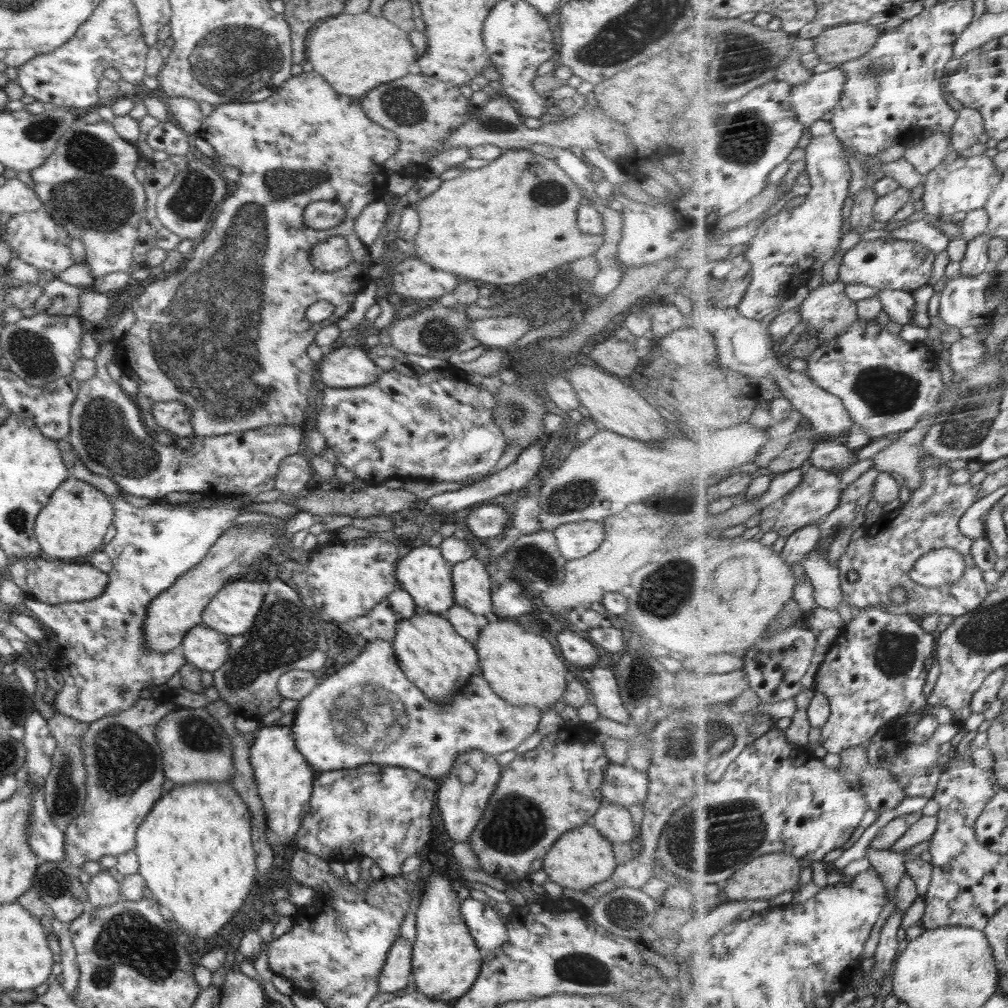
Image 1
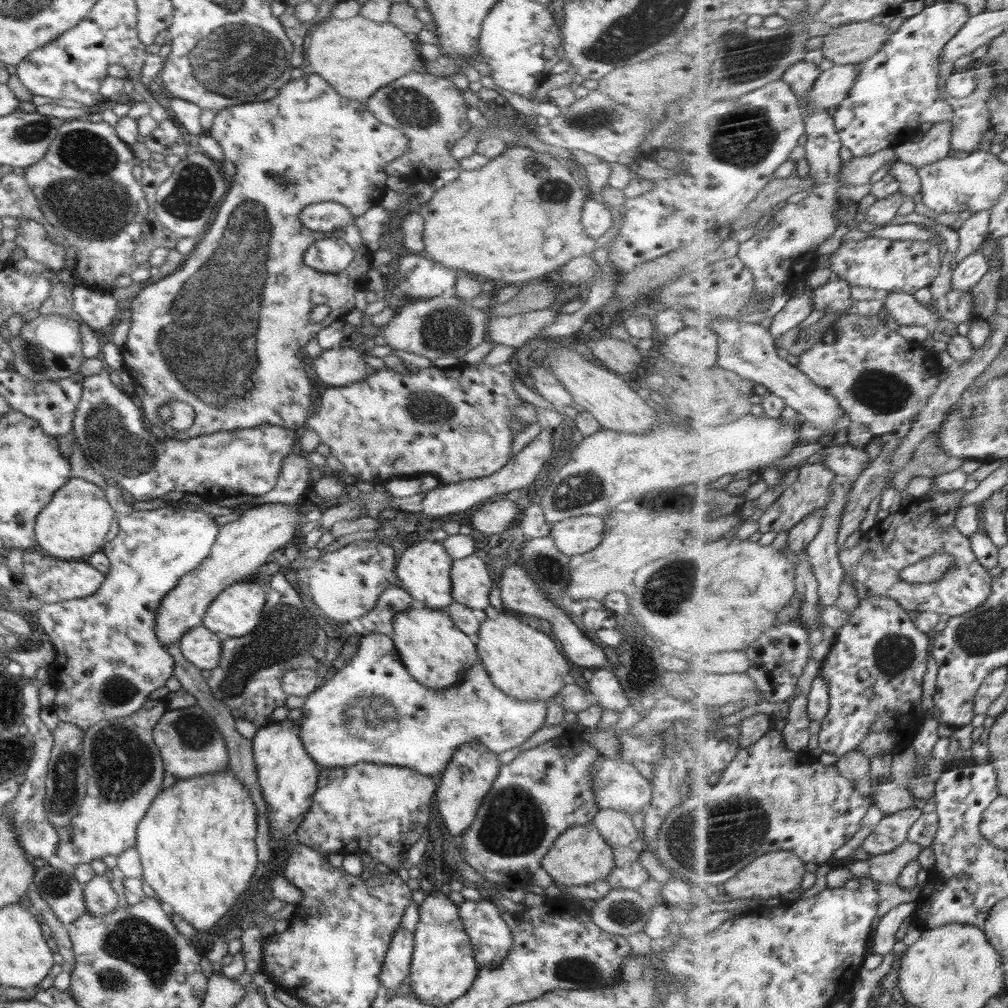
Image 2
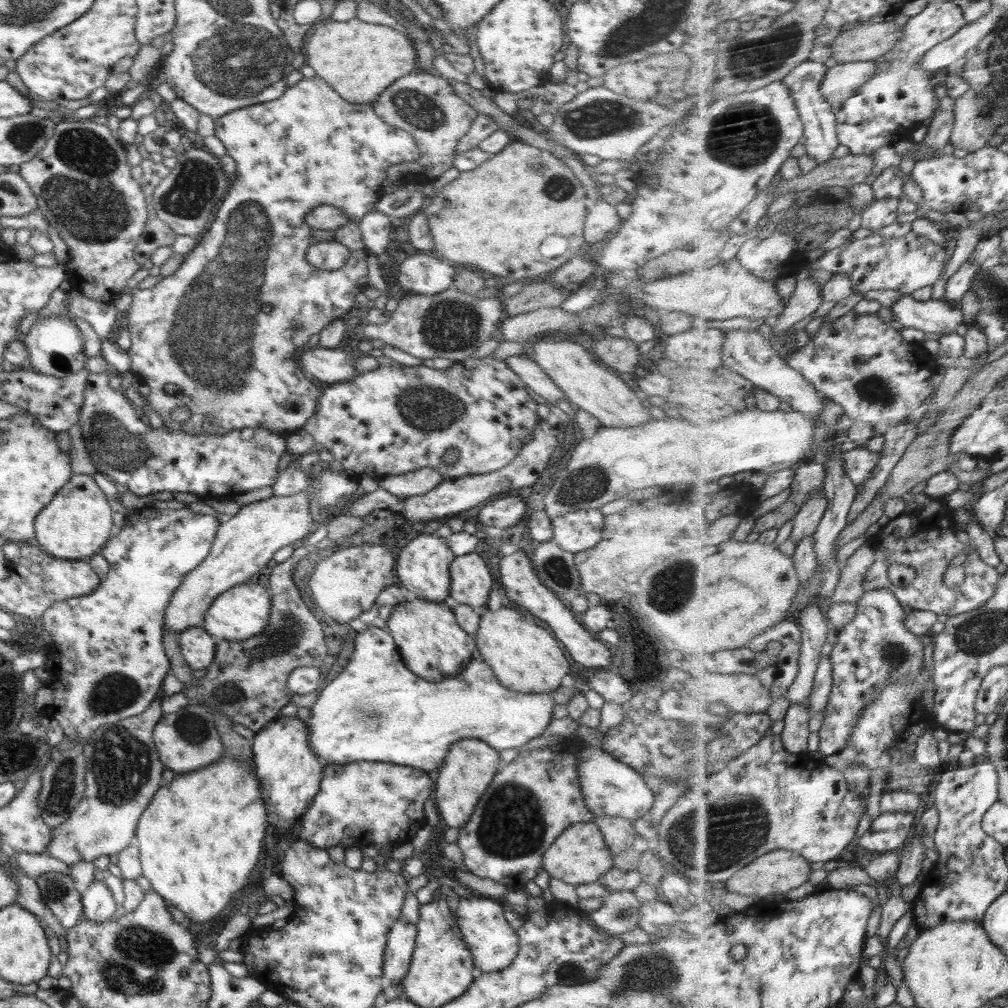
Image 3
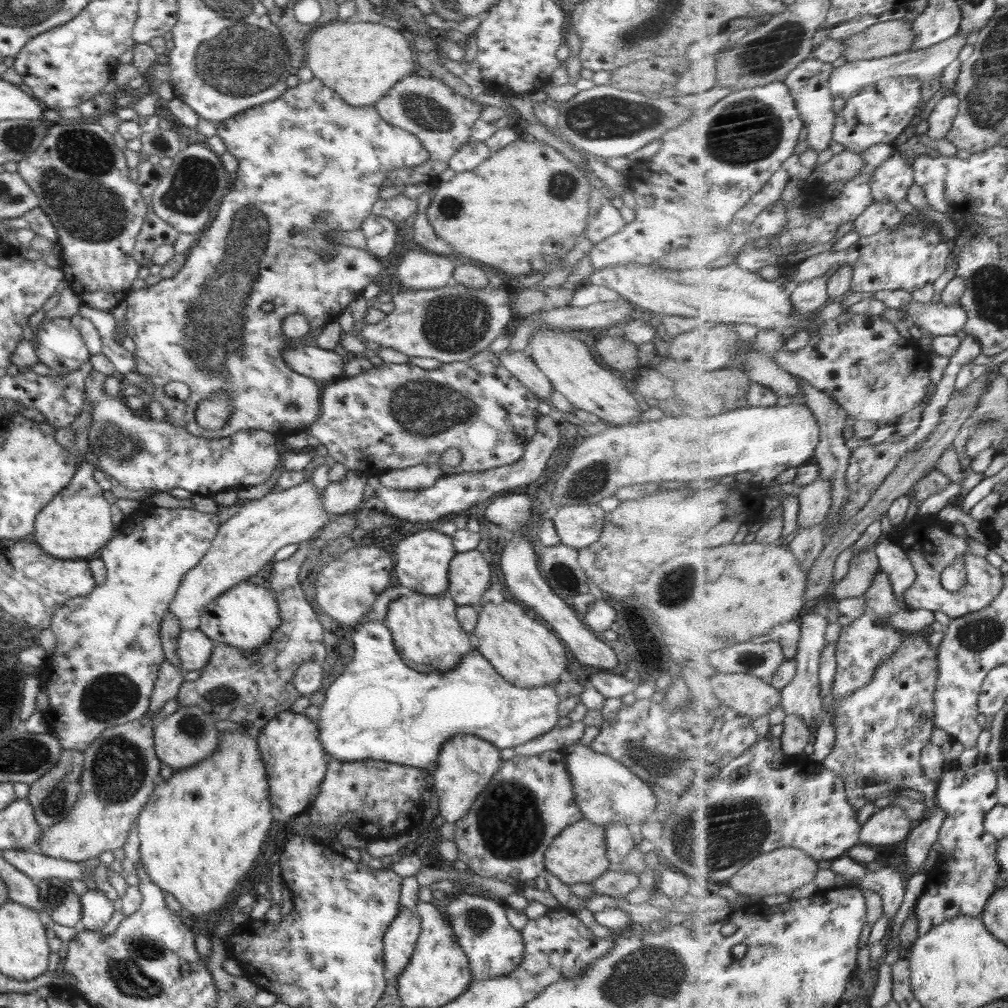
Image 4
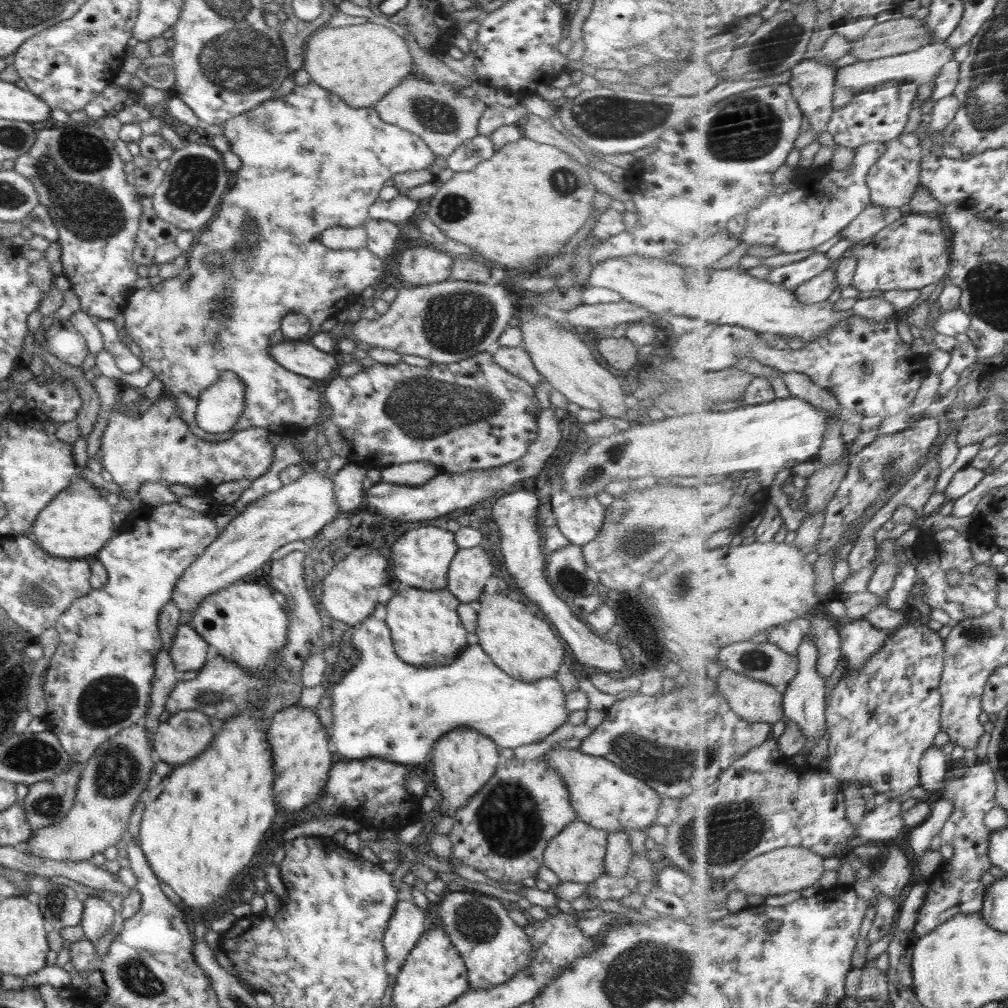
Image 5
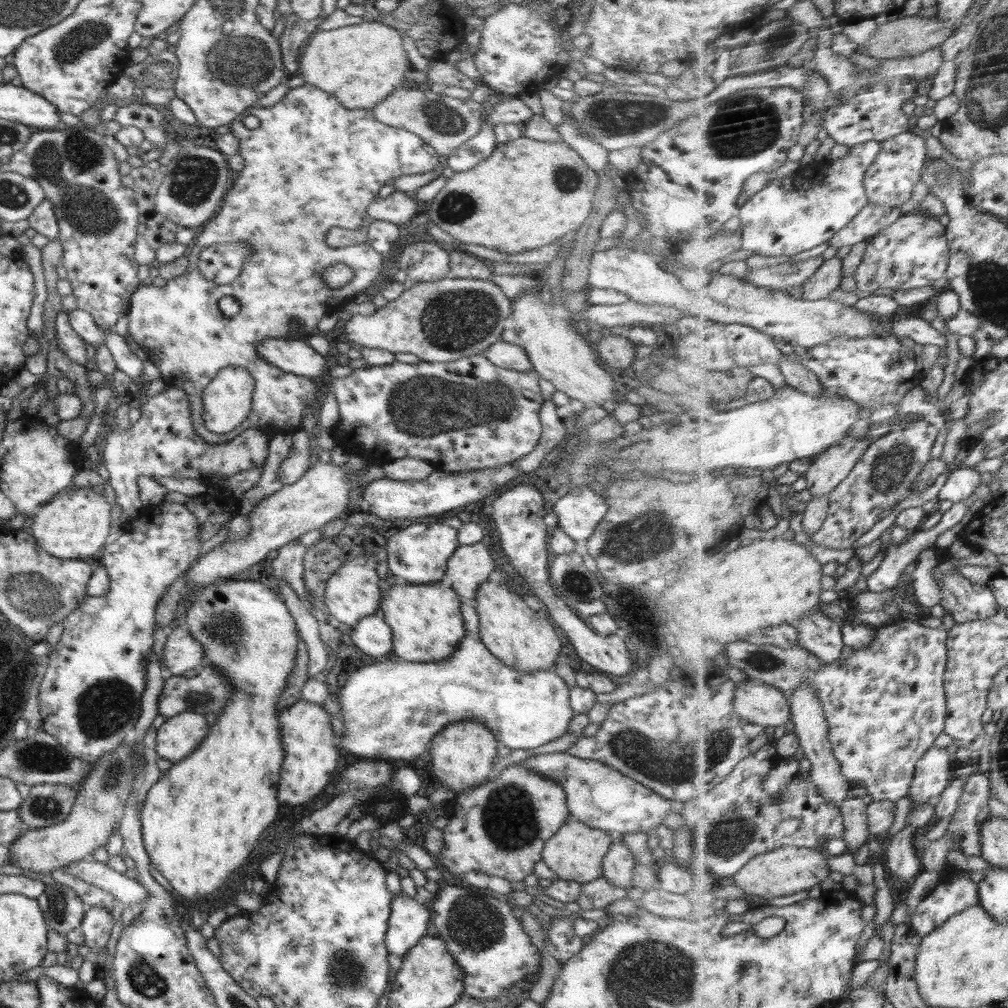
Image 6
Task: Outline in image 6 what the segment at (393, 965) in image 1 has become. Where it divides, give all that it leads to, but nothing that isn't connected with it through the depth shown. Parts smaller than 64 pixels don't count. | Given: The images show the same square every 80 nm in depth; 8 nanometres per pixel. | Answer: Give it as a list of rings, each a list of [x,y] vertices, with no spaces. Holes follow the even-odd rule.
[[[397,892],[391,904],[384,944],[389,952],[403,958],[427,934],[431,914],[419,902]]]

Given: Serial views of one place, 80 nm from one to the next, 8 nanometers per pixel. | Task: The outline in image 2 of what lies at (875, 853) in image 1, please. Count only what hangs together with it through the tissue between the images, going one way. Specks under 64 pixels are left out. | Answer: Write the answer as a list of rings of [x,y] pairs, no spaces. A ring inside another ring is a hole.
[[[908,839],[896,850],[884,854],[873,855],[871,862],[871,876],[876,881],[884,884],[897,884],[906,866],[924,852],[923,844]]]

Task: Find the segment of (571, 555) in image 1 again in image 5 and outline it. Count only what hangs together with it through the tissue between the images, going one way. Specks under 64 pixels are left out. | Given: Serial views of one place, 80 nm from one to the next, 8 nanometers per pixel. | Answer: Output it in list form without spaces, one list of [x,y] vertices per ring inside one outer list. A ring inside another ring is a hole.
[[[596,497],[571,498],[566,503],[554,507],[552,516],[560,533],[573,545],[581,546],[597,537],[604,524],[606,511],[607,507]]]

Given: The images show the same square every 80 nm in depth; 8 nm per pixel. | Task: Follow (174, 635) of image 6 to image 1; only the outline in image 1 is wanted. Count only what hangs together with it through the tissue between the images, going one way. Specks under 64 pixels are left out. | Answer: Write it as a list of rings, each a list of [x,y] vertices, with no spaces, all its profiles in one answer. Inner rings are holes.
[[[200,624],[185,633],[179,651],[187,662],[196,668],[214,672],[226,662],[229,644],[228,635]]]

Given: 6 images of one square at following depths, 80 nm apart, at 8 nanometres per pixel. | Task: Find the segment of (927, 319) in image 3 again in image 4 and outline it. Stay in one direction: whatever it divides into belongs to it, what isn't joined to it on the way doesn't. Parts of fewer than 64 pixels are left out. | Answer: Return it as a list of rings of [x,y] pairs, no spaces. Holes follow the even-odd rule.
[[[916,301],[902,308],[908,320],[931,332],[934,337],[958,334],[969,321],[969,314],[962,304],[950,306],[939,303]]]

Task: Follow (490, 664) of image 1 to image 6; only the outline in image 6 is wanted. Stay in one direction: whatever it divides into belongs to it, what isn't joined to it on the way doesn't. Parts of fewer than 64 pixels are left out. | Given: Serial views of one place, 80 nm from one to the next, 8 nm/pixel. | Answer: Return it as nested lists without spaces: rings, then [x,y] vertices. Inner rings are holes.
[[[486,580],[479,584],[475,599],[479,616],[476,634],[498,660],[510,668],[527,673],[555,668],[562,642],[551,619],[530,609],[522,597],[510,590],[503,580],[496,583]]]

